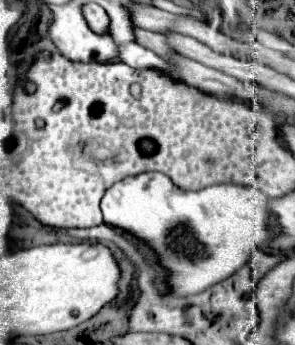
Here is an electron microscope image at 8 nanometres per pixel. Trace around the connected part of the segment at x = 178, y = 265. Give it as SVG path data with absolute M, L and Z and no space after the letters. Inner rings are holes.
M143 172L113 184L101 200L101 212L105 224L121 228L133 234L135 238L143 240L157 254L159 264L167 270L169 294L177 298L187 298L189 294L199 294L201 290L229 278L229 274L235 274L251 260L255 250L267 248L267 244L273 238L267 224L269 216L273 214L269 204L271 198L251 186L229 182L207 186L197 192L187 192L177 188L161 172Z

